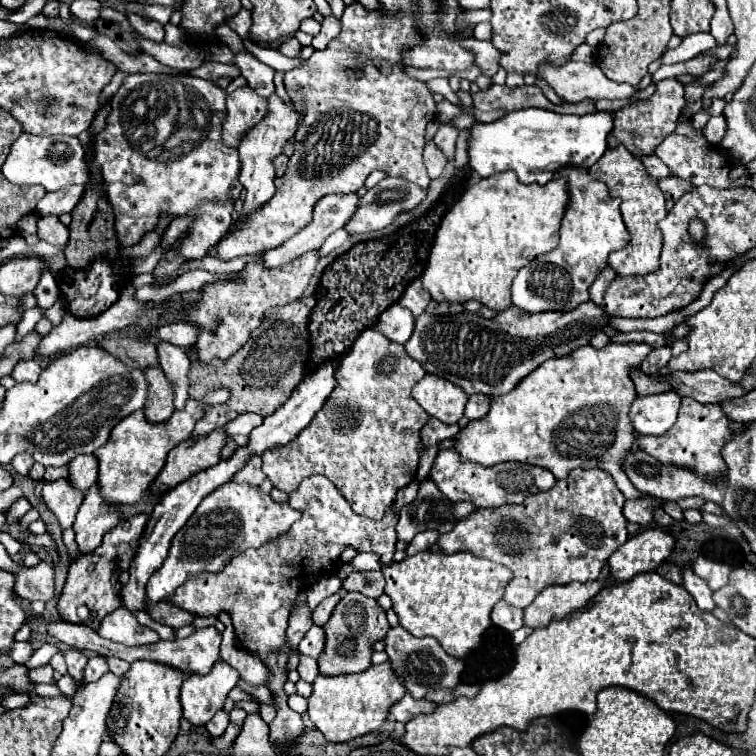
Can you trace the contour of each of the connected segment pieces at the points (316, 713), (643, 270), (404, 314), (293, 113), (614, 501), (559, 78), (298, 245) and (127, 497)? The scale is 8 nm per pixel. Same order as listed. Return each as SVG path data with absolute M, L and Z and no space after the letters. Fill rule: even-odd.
M389 662L367 668L361 674L317 676L313 694L309 696L309 718L329 742L347 742L381 728L389 716L389 708L405 694L405 686L395 676Z
M623 146L609 148L591 168L589 168L591 178L601 180L607 184L609 194L613 198L621 198L621 214L625 220L625 226L631 234L629 244L613 252L609 256L609 266L615 270L617 276L645 276L649 272L655 272L659 268L659 254L661 254L661 230L659 230L659 220L667 216L665 210L665 198L663 192L657 186L657 178L647 176L645 168L639 164L639 158L627 152Z
M393 304L391 308L387 308L379 320L377 320L377 330L389 338L391 342L397 342L397 344L405 344L411 334L413 334L413 324L415 324L415 318L413 314L399 306L399 304Z
M271 94L267 98L267 114L265 114L265 118L243 134L243 138L239 142L239 156L241 156L239 180L247 190L247 198L245 198L245 206L243 206L243 212L241 212L239 220L237 220L237 224L243 222L255 208L263 206L275 194L275 186L273 186L275 168L273 168L271 162L273 162L273 158L277 154L281 154L283 144L295 134L295 130L297 130L297 126L301 122L301 116L303 116L303 112L297 112L293 100L285 102L277 94Z
M575 470L567 480L557 480L557 484L535 496L529 496L521 504L503 504L497 508L475 508L467 518L459 520L455 528L447 534L439 534L437 546L443 554L453 552L473 552L475 556L487 558L491 562L503 564L513 572L513 578L505 586L503 600L511 606L525 608L531 600L551 584L571 584L571 582L591 582L601 574L605 560L627 542L627 518L623 516L625 496L607 478L603 470Z
M571 60L569 64L565 64L565 68L553 68L551 64L543 64L539 76L553 86L557 96L573 104L599 98L631 98L637 94L637 86L609 80L603 70L593 62Z
M357 194L323 196L323 200L319 200L313 208L313 220L305 228L301 228L293 238L283 242L281 246L267 250L265 264L269 264L269 268L281 266L299 258L303 252L319 248L331 232L345 226L351 212L355 212L357 200L359 200Z
M191 398L191 404L187 404L185 410L175 410L173 416L163 424L149 424L141 410L123 418L111 430L107 444L95 452L99 464L97 486L103 500L111 504L135 504L163 470L165 458L171 452L171 448L191 438L195 422L201 416L203 416L203 406Z

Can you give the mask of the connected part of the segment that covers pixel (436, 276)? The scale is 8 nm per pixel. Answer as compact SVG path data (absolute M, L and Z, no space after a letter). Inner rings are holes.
M503 172L503 174L495 174L495 176L489 176L489 178L477 180L475 184L471 184L471 186L463 192L463 196L453 204L453 208L443 216L441 226L439 226L437 236L435 236L435 248L431 248L431 256L429 256L429 260L427 260L427 268L425 268L423 276L421 276L423 288L431 294L431 298L433 298L435 302L461 302L461 304L465 304L465 302L469 302L469 300L477 300L477 302L481 302L481 304L485 304L487 308L497 310L497 312L509 308L509 306L511 306L511 284L513 284L513 278L517 276L519 268L527 266L535 256L545 254L545 252L549 252L549 250L553 250L553 248L557 246L557 242L559 242L559 228L561 228L561 218L563 218L565 204L567 204L567 178L555 178L555 180L547 182L545 186L541 186L541 184L519 184L519 180L517 180L517 176L515 176L513 172Z

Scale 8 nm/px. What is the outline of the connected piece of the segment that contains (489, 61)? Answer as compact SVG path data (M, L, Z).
M471 40L471 48L475 48L477 66L479 66L487 76L493 76L493 74L499 70L501 52L493 46L491 40Z

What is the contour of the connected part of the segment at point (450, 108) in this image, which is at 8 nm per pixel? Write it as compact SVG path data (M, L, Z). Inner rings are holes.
M443 100L441 104L437 104L437 114L435 114L437 120L443 120L445 122L445 120L453 120L457 116L461 116L461 110L453 102Z

